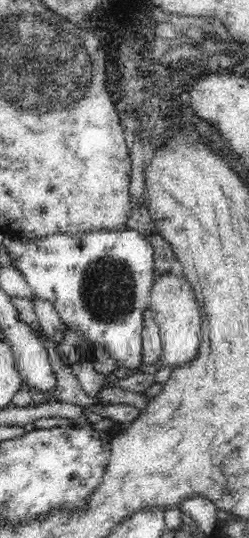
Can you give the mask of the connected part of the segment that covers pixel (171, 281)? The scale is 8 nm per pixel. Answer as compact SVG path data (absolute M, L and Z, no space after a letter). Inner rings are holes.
M163 274L152 284L150 299L151 314L161 333L162 353L158 360L160 366L177 367L193 360L201 342L202 318L192 284L173 274Z

